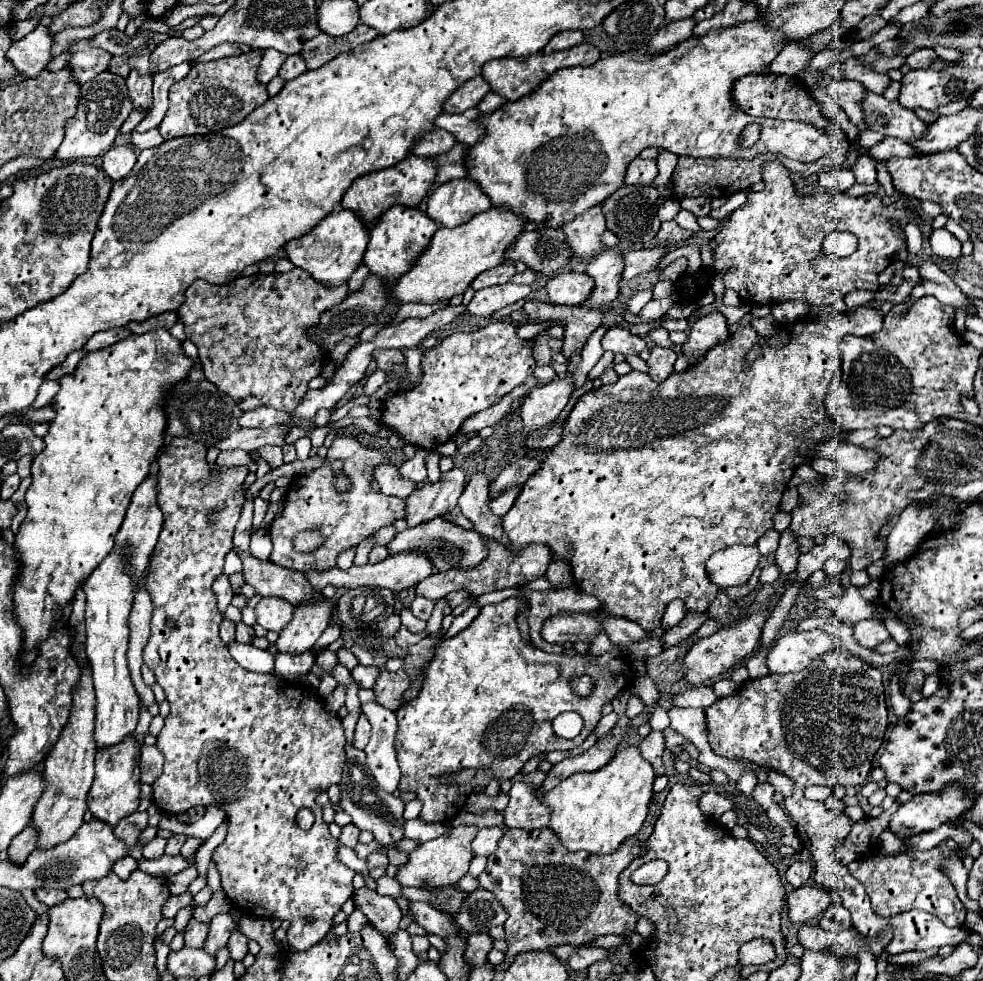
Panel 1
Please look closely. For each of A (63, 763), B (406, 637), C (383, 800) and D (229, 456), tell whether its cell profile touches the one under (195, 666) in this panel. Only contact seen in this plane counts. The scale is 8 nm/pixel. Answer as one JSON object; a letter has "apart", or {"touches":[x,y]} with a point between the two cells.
{"A":"apart","B":"apart","C":{"touches":[342,773]},"D":{"touches":[236,466]}}

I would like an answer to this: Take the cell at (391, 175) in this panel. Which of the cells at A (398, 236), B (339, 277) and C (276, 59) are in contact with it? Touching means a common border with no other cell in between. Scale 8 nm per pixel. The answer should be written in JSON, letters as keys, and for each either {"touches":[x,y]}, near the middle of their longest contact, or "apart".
{"A":{"touches":[391,207]},"B":{"touches":[356,214]},"C":"apart"}

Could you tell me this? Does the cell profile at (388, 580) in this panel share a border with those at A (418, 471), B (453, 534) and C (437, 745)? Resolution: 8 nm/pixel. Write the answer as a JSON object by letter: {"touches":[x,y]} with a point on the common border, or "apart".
{"A":"apart","B":{"touches":[417,552]},"C":"apart"}

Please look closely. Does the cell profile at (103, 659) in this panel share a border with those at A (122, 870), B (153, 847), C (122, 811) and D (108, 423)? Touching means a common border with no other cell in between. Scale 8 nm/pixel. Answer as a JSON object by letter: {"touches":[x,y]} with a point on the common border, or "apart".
{"A":"apart","B":"apart","C":{"touches":[117,744]},"D":{"touches":[99,563]}}

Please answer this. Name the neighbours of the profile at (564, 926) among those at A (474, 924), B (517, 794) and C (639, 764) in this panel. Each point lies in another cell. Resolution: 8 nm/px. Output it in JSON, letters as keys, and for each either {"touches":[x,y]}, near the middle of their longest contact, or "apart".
{"A":{"touches":[499,901]},"B":{"touches":[528,830]},"C":{"touches":[585,850]}}

